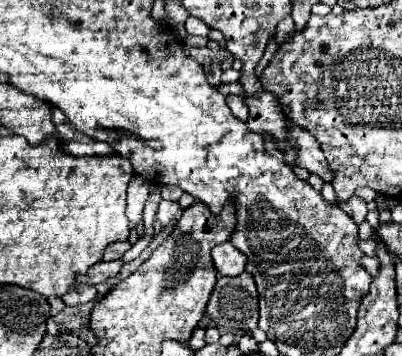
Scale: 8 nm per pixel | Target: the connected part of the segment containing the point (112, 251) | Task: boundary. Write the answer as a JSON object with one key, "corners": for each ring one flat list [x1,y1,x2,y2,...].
{"corners":[[123,241,123,243,113,243,105,249,105,255,103,255,103,261,115,261,115,259,121,259,125,251,131,249,131,243,129,241]]}

